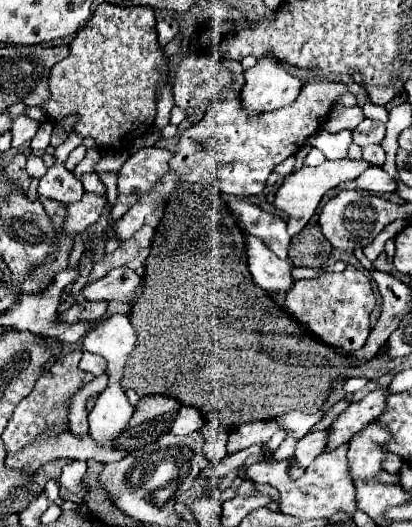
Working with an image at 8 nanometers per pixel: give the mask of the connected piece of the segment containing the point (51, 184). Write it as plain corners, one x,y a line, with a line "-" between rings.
64,143
62,147
56,149
54,157
56,157
56,163
48,169
48,173
40,179
40,185
38,185
38,193
42,197
48,197
48,199
54,199
62,205
70,205
74,201
80,201
82,195
84,195
84,189
82,189
82,181
72,175
66,167
64,167
64,161
68,157
68,143

